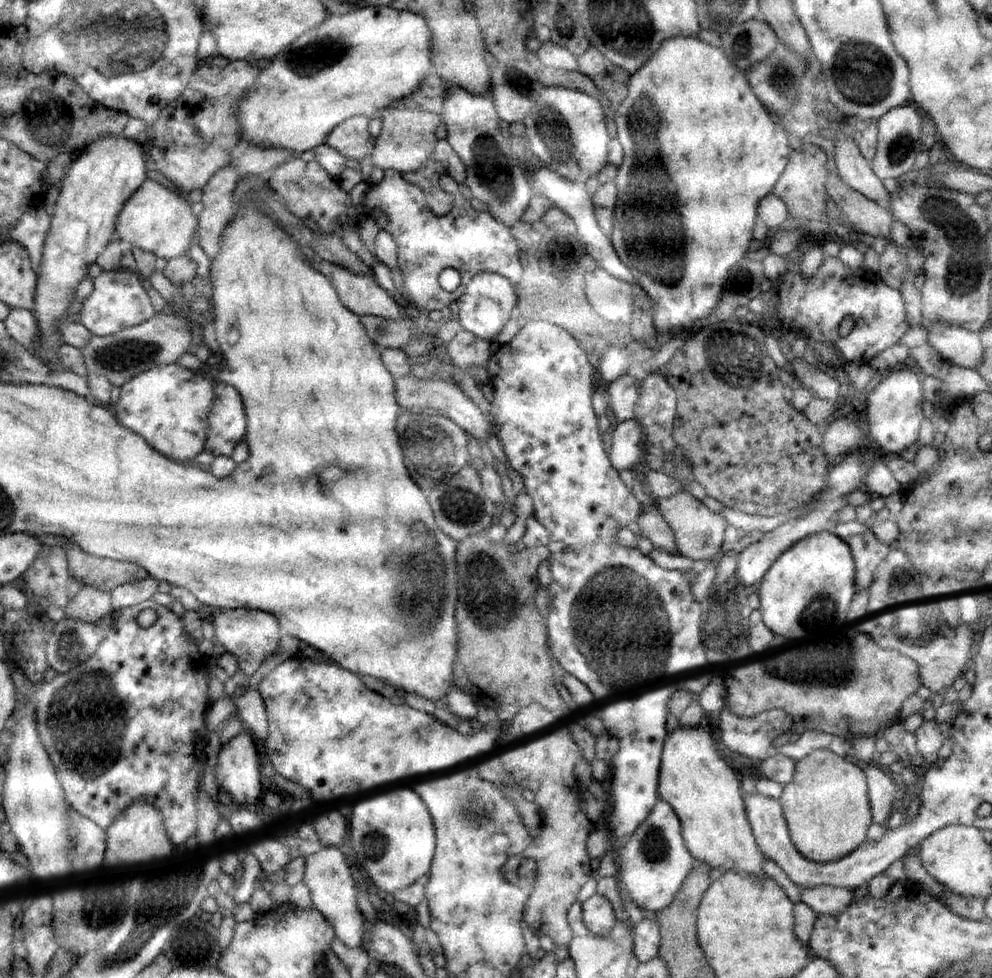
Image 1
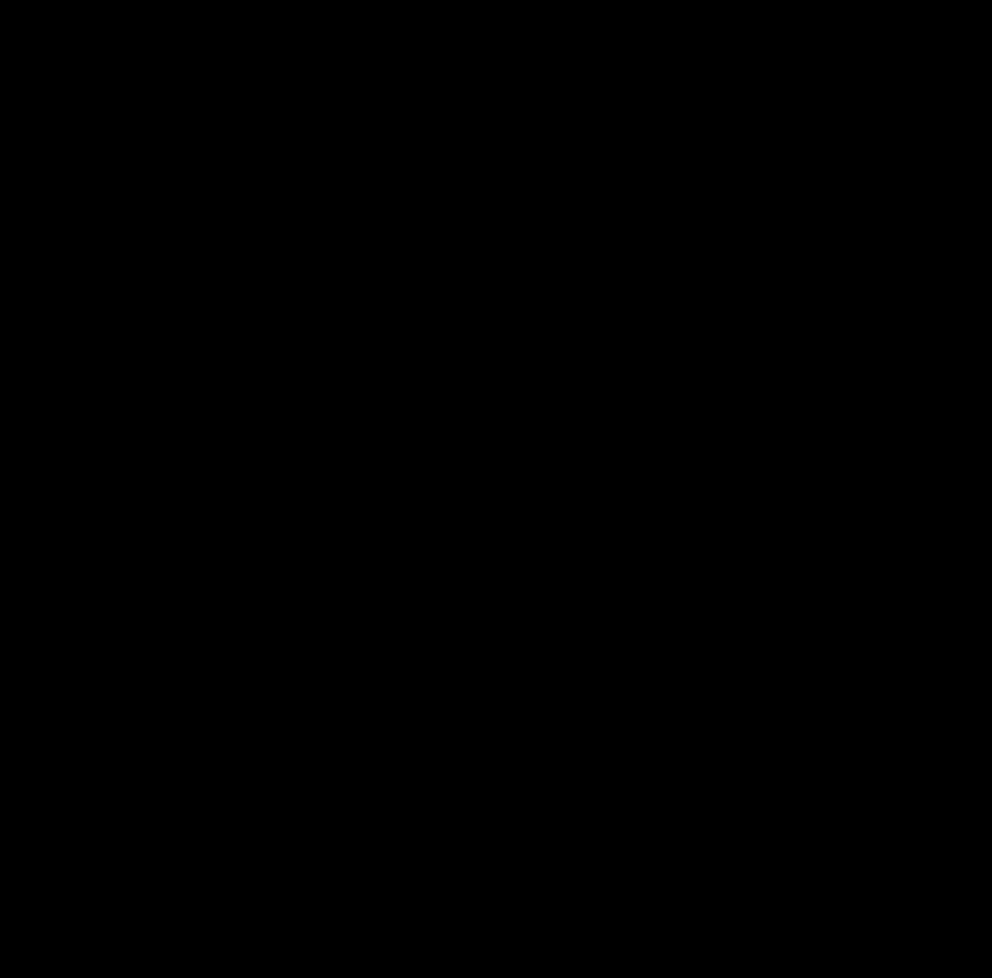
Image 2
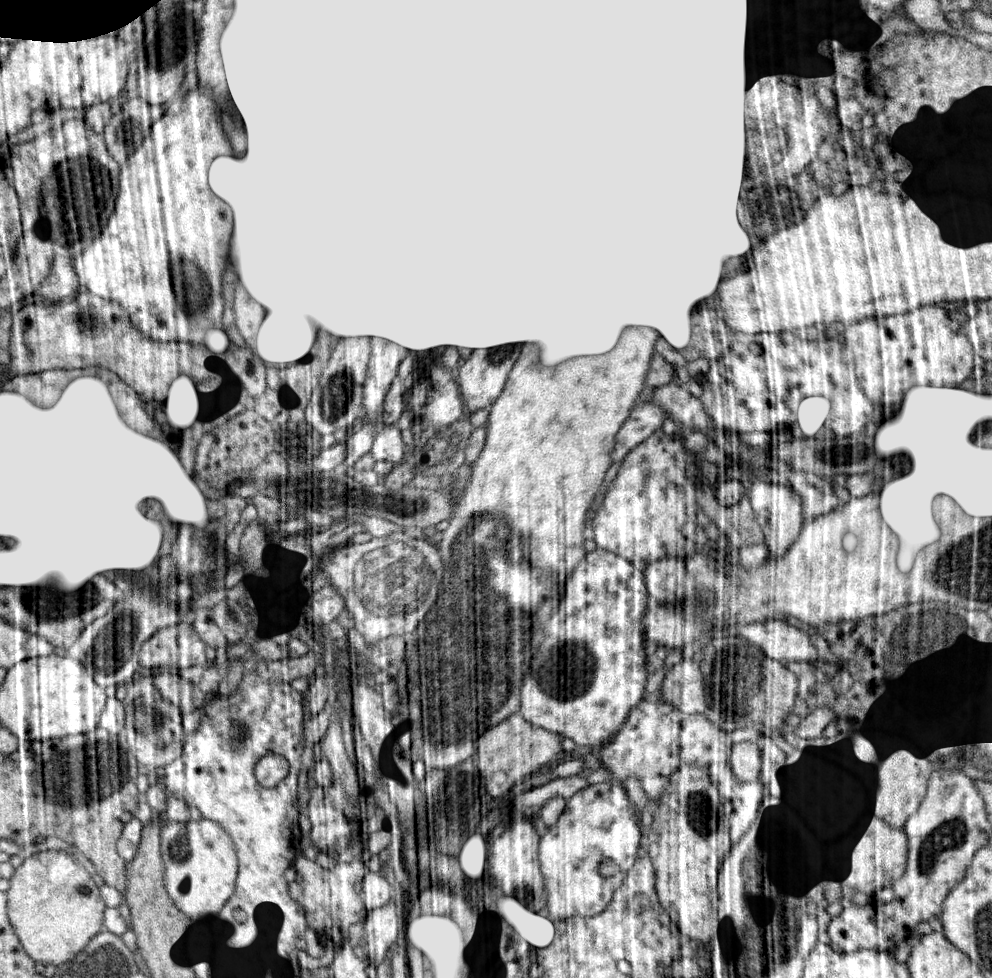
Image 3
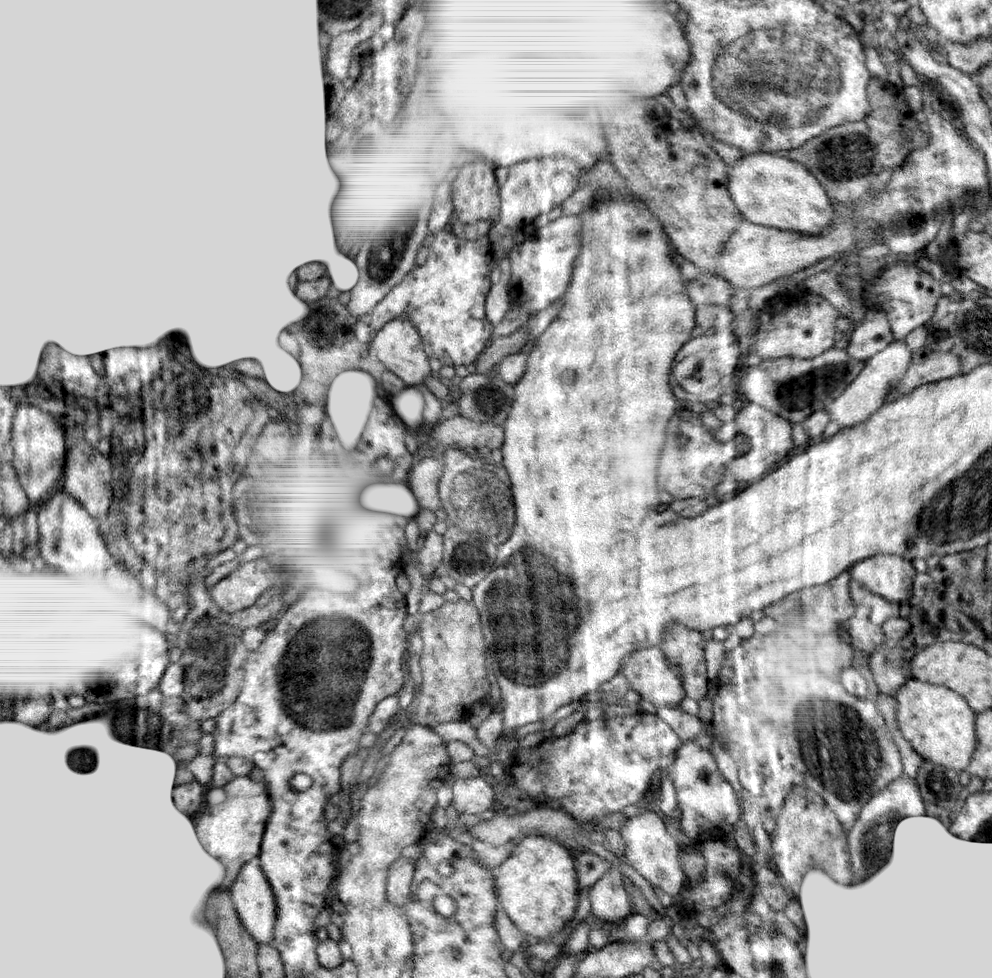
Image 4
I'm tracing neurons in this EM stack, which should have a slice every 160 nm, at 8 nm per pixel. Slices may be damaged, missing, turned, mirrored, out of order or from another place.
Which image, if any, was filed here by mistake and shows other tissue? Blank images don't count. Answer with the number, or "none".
none

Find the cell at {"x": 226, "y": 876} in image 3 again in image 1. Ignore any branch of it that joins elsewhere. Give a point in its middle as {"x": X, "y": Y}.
{"x": 706, "y": 794}

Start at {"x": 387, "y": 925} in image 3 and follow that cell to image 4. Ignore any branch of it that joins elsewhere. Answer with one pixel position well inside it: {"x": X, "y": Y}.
{"x": 471, "y": 795}

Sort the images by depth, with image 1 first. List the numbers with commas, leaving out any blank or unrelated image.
1, 4, 3

